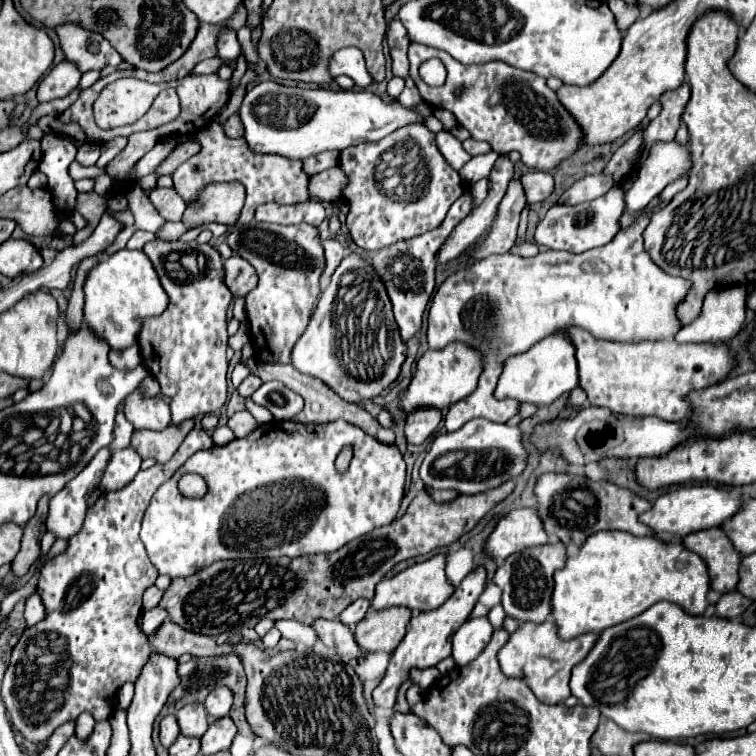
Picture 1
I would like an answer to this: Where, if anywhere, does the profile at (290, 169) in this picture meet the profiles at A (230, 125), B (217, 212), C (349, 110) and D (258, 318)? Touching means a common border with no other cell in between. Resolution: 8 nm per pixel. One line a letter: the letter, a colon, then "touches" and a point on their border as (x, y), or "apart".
A: touches (229, 136)
B: touches (225, 181)
C: touches (268, 153)
D: touches (245, 224)

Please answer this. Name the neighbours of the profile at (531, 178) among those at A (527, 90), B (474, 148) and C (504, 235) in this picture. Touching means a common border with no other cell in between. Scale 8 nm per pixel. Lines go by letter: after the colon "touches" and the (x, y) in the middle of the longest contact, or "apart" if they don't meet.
A: touches (542, 170)
B: apart
C: touches (523, 189)

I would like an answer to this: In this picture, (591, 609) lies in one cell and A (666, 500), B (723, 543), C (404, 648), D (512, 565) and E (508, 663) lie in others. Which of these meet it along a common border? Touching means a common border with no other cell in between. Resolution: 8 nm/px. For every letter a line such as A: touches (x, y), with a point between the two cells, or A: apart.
A: touches (664, 541)
B: touches (701, 559)
C: apart
D: touches (552, 586)
E: touches (572, 637)

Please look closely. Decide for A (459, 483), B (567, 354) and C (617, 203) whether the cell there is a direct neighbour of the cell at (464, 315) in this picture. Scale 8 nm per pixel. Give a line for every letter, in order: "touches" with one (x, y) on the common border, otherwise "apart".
A: touches (477, 417)
B: touches (504, 363)
C: touches (582, 251)

